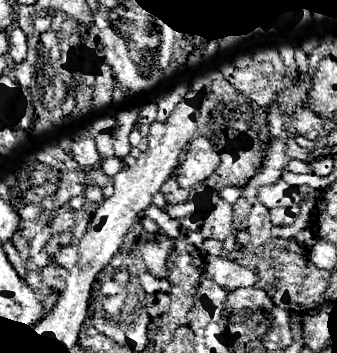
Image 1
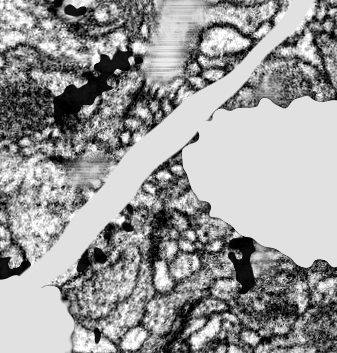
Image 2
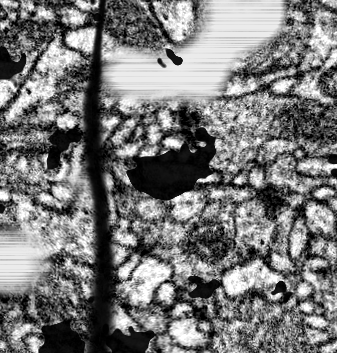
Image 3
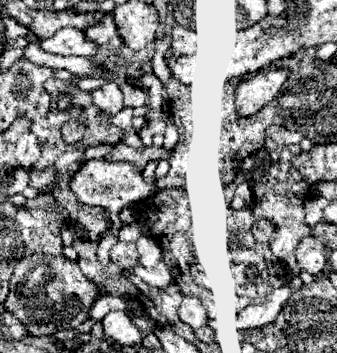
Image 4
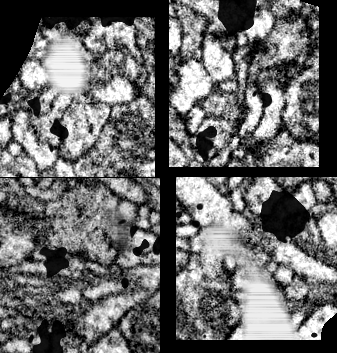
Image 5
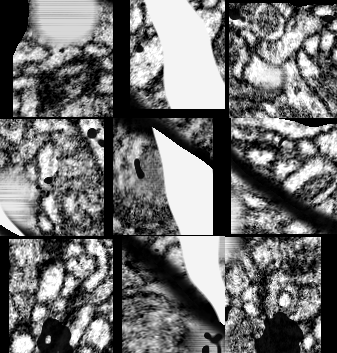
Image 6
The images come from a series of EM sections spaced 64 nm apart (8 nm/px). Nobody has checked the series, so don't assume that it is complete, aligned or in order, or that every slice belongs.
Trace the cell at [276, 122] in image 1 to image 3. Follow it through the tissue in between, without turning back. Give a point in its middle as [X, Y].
[256, 274]

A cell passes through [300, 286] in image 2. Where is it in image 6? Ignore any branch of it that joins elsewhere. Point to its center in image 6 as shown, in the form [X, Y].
[140, 188]

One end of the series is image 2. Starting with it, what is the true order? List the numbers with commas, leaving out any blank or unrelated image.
2, 4, 6, 3, 5, 1

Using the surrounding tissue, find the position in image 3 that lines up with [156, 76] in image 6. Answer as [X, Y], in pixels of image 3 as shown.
[162, 38]

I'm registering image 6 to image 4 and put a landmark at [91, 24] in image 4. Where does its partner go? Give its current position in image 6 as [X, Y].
[234, 50]

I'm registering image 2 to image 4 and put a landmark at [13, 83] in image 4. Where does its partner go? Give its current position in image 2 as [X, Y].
[300, 86]

